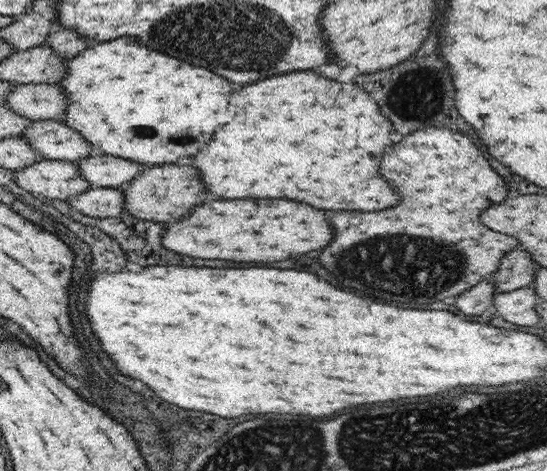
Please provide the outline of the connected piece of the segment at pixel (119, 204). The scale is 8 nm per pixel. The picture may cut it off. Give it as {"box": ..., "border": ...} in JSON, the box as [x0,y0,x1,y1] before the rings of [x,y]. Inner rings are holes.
{"box":[66,187,123,217],"border":[[[90,187],[66,200],[72,209],[86,217],[123,217],[123,193],[114,188]]]}

